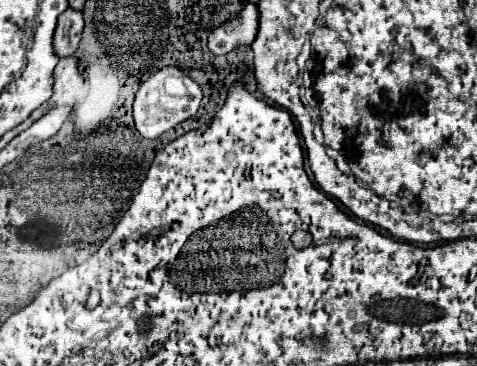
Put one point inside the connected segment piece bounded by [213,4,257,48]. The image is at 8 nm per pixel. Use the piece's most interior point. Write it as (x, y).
(242, 30)

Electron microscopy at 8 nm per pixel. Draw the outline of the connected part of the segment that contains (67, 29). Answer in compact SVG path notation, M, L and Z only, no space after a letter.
M67 8L59 16L57 30L53 36L53 50L59 58L67 58L75 54L81 40L81 30L83 30L83 14Z

